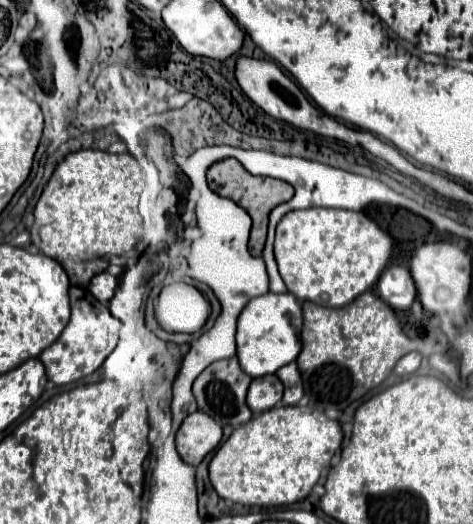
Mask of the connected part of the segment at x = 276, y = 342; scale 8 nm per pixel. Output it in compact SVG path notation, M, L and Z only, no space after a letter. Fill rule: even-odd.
M265 293L247 303L237 321L237 357L247 375L273 375L277 369L297 359L301 351L301 315L301 303L293 293Z

